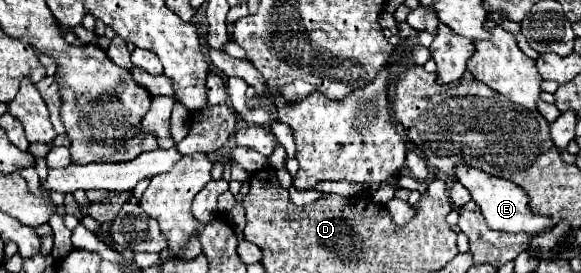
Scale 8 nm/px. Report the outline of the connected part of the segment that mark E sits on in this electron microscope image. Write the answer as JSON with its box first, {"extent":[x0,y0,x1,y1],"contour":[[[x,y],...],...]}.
{"extent":[454,163,552,235],"contour":[[[462,163],[456,165],[454,177],[470,191],[472,199],[478,203],[480,213],[486,219],[490,229],[508,231],[508,233],[524,231],[524,233],[534,233],[534,235],[540,235],[540,233],[546,233],[552,229],[552,223],[548,217],[538,217],[538,215],[530,213],[526,193],[522,193],[522,189],[518,189],[518,185],[510,183],[508,179],[498,179],[494,175],[484,173],[482,169],[474,169],[474,167],[468,167]]]}

